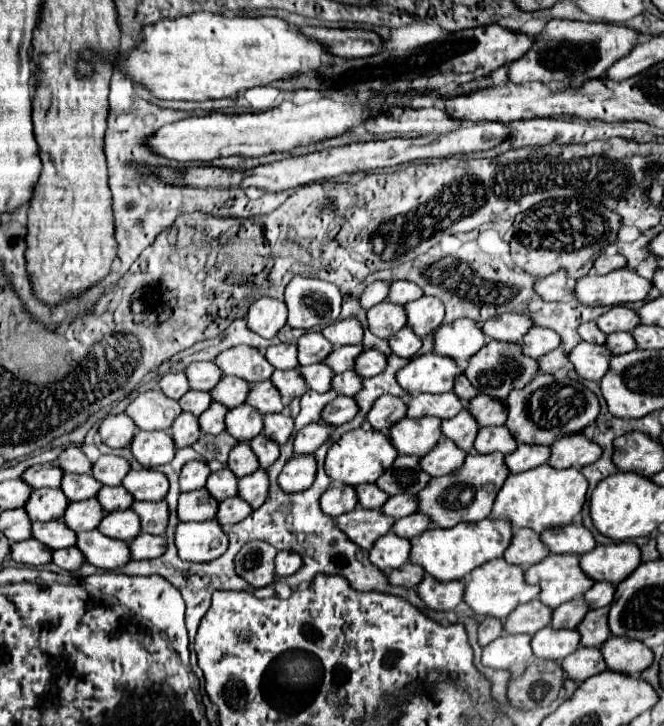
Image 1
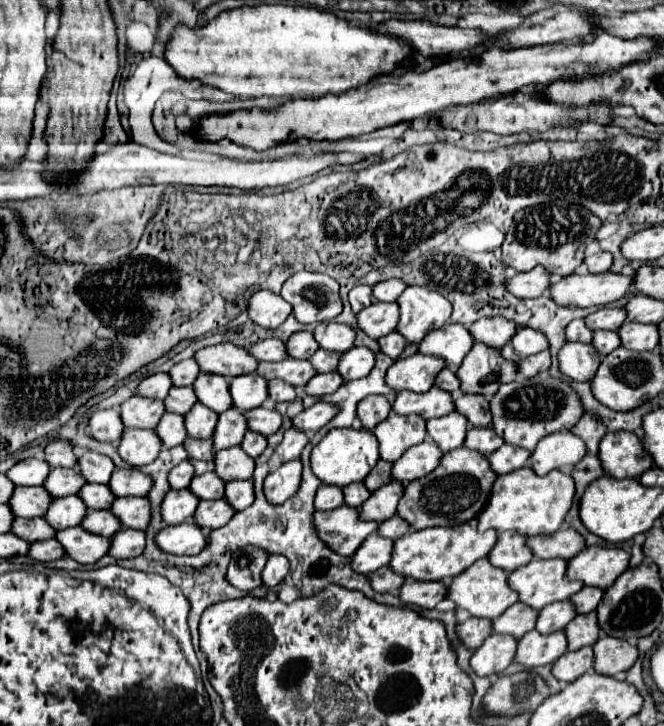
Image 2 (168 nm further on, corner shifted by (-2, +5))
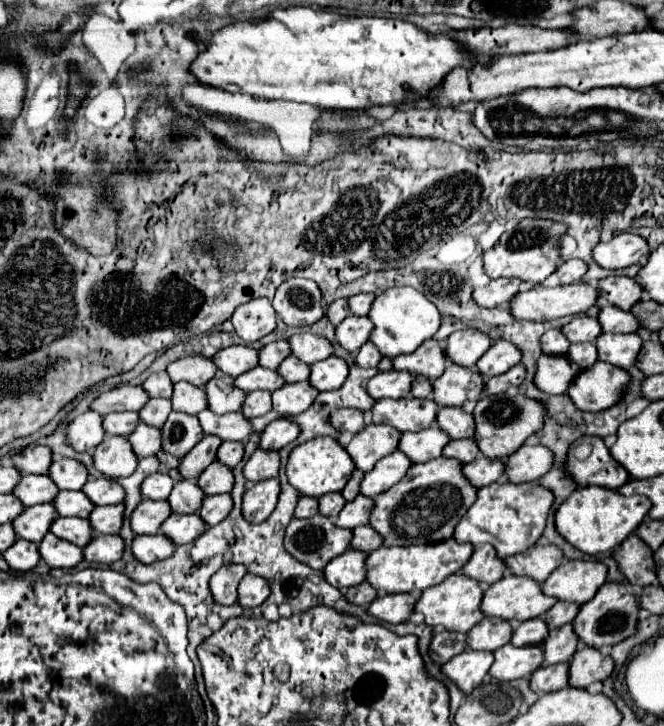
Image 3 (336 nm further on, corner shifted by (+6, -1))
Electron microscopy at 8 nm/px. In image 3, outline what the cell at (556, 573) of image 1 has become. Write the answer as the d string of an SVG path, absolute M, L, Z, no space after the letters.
M504 574L496 584L488 586L482 598L484 616L496 616L508 622L530 620L546 614L558 600L542 596L540 584L530 578Z

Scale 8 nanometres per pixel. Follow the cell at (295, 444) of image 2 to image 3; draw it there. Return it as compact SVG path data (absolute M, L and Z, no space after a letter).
M258 448L244 464L242 472L248 482L260 482L260 480L268 480L268 478L278 476L278 470L280 470L278 452L264 452Z

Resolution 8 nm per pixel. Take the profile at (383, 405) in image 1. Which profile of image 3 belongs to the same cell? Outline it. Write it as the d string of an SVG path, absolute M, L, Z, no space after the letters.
M340 408L338 412L332 412L328 416L328 422L336 430L348 430L348 432L356 434L364 428L364 414L358 412L356 408Z

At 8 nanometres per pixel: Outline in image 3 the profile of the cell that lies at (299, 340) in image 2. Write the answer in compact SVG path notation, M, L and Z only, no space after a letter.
M278 340L278 342L272 342L264 348L260 348L258 352L258 366L262 368L268 368L268 370L276 370L278 364L290 356L290 346L286 344L286 340Z

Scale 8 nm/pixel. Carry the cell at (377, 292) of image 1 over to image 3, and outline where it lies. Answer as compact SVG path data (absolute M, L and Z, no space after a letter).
M344 298L332 302L332 304L328 306L328 310L326 310L326 318L328 318L330 324L334 324L334 326L338 326L340 320L342 320L346 314L348 314L348 308L346 308L346 300L344 300Z

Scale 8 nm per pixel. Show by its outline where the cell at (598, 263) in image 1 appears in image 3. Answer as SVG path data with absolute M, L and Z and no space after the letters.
M566 260L556 268L556 274L560 276L560 284L572 284L578 282L586 270L588 266L582 260Z

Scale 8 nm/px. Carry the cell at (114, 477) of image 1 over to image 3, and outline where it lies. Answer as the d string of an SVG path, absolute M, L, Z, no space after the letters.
M60 458L50 464L48 476L58 486L58 490L80 490L86 484L86 468L72 458Z

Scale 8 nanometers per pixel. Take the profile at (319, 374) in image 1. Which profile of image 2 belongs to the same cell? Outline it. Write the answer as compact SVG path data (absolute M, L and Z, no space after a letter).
M284 358L282 362L260 362L256 372L268 380L282 378L292 386L306 386L306 382L318 374L308 360L296 358Z

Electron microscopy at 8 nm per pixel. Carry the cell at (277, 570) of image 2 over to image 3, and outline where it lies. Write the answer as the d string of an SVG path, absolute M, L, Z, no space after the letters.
M246 574L238 586L238 604L242 608L256 608L262 606L264 600L270 594L270 586L266 584L266 580L258 580L258 576L250 576Z

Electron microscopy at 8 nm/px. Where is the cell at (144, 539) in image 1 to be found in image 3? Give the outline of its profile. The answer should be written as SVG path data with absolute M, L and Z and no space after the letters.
M96 534L90 540L90 544L86 544L82 548L82 554L84 554L84 560L88 560L88 562L112 564L122 558L122 550L124 550L124 542L120 536Z

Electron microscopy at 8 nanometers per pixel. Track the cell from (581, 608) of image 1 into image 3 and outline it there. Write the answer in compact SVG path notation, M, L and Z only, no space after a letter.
M542 618L526 620L512 630L510 644L512 646L536 646L536 644L542 644L542 640L546 640L546 632L548 632L548 626Z

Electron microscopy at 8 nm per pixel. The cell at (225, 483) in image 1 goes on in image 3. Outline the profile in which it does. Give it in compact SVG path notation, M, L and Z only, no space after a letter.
M180 480L172 488L168 496L168 504L174 514L194 514L202 506L202 498L204 498L202 490L198 488L196 482Z

